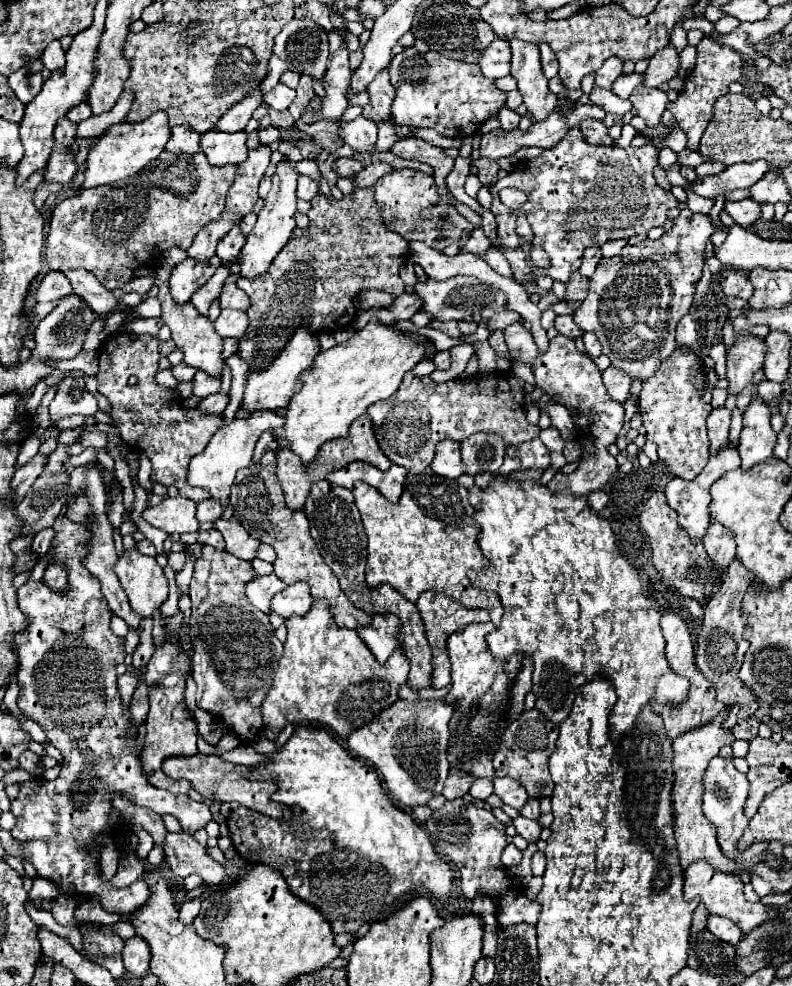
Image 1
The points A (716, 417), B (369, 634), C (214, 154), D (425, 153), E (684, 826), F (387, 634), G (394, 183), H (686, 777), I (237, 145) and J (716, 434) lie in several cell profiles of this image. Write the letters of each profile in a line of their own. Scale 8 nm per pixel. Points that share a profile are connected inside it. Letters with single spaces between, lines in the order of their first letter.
A J
B F
C I
D
E H
G

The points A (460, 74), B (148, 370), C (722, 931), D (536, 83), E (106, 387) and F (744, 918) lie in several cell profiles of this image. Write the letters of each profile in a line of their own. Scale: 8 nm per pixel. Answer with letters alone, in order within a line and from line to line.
A
B E
C
D
F

